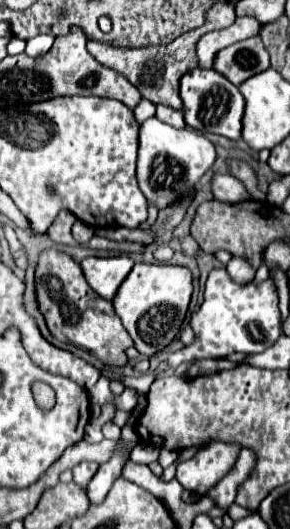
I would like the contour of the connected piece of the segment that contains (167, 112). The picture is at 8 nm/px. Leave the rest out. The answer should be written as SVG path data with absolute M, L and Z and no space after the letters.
M157 105L157 117L167 123L167 125L173 125L177 129L183 129L185 127L185 121L183 121L183 111L175 111L171 107L165 107L165 105Z

